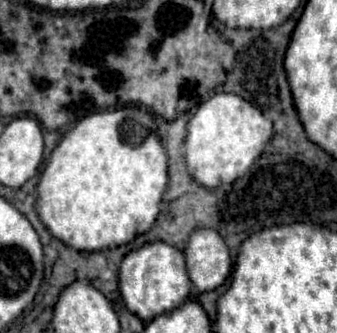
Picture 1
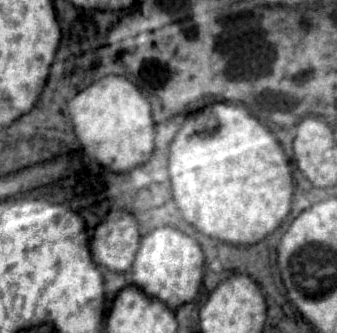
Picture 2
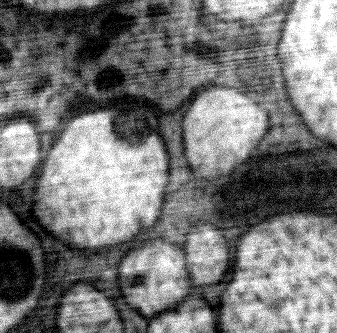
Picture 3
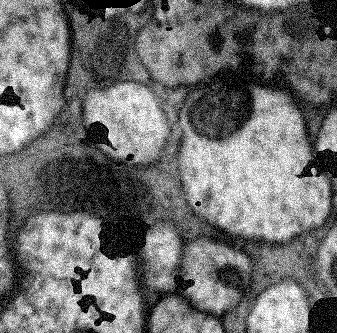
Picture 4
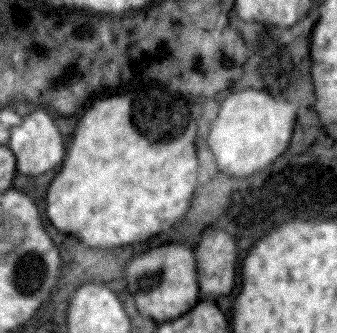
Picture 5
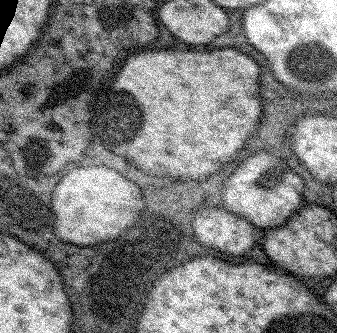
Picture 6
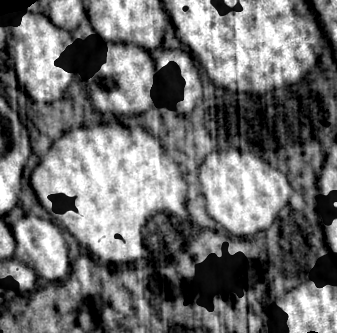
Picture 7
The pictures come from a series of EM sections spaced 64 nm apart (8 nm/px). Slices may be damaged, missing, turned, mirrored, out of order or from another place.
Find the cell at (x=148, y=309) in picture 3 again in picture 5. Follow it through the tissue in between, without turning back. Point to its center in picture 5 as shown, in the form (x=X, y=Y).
(x=163, y=280)

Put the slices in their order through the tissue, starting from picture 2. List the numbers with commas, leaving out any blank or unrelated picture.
2, 1, 3, 7, 6, 5, 4

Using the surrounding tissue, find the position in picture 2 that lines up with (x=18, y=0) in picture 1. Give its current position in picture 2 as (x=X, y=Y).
(x=329, y=0)

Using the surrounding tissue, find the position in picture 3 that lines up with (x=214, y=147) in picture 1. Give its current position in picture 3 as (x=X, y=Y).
(x=210, y=142)

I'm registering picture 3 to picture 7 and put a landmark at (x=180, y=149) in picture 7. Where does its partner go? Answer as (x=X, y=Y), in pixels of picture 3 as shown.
(x=180, y=190)

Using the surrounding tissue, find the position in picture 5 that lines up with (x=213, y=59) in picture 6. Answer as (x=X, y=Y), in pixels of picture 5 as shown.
(x=65, y=182)

